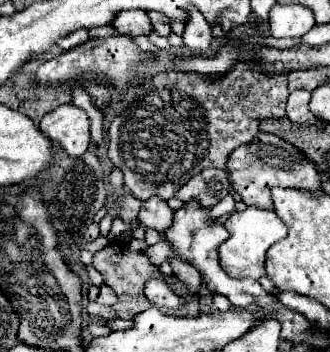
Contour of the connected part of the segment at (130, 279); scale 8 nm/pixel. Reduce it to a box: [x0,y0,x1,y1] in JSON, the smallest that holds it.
[93,240,183,320]

